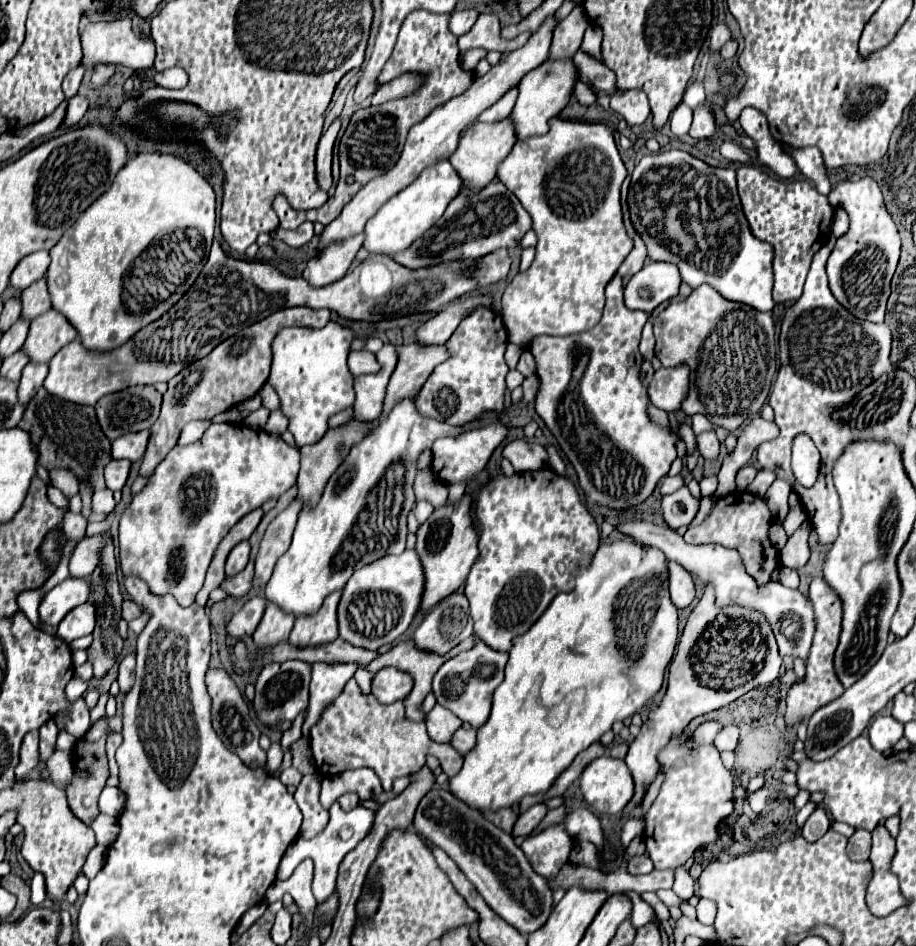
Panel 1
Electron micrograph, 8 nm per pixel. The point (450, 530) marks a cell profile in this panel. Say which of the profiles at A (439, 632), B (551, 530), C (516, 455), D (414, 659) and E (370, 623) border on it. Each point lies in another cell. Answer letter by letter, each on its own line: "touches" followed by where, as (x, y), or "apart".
A: touches (438, 602)
B: touches (477, 541)
C: apart
D: apart
E: touches (424, 579)

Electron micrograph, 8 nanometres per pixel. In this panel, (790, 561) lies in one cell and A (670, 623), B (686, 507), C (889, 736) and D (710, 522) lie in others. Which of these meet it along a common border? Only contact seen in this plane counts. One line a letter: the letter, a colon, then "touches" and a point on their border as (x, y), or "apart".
A: apart
B: apart
C: apart
D: touches (779, 559)

